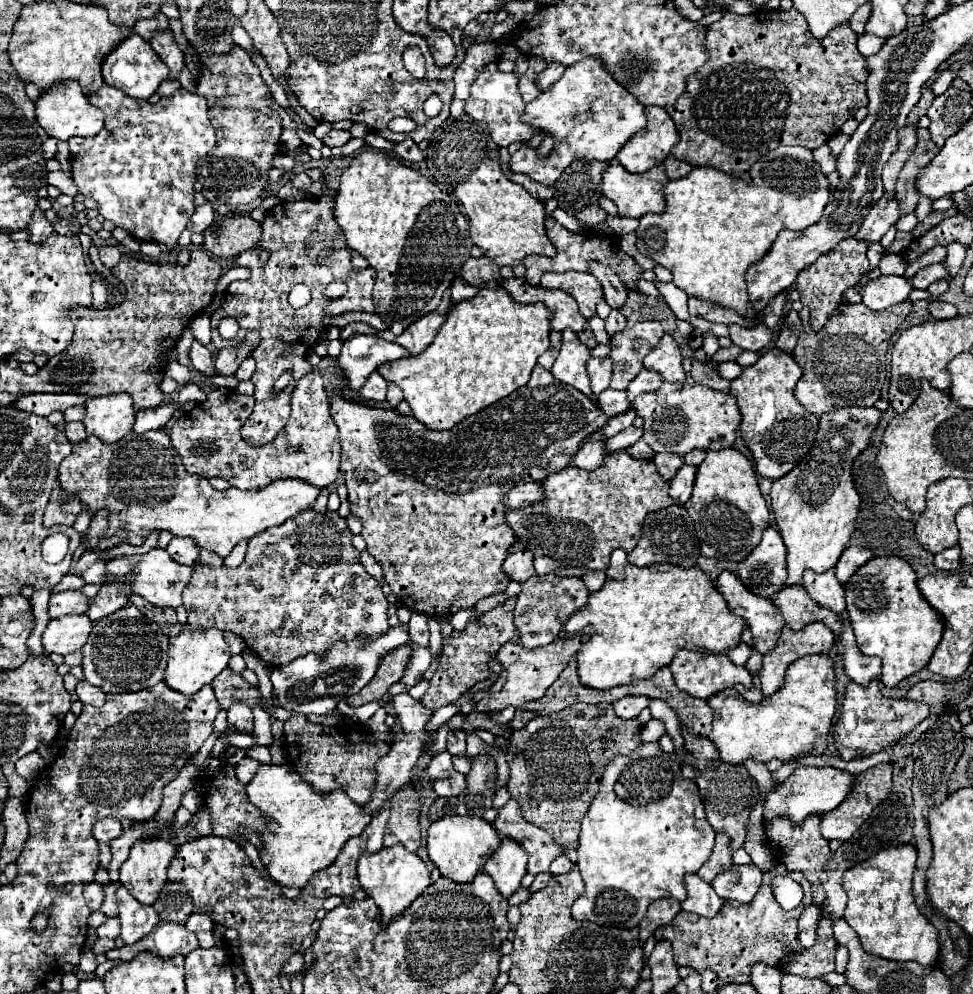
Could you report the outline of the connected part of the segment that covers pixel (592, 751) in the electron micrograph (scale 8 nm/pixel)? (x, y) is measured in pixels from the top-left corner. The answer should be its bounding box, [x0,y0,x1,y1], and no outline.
[507,703,641,847]

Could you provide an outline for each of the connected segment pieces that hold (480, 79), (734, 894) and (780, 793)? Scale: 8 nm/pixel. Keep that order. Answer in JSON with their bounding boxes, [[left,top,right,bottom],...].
[[465,61,539,147],[711,865,761,903],[763,767,855,825]]

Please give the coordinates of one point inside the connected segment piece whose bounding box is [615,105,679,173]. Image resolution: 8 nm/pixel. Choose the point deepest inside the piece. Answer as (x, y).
(649, 147)

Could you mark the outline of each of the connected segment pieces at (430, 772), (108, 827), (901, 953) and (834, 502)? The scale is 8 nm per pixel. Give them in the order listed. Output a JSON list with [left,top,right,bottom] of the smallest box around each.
[[425,751,453,781],[95,819,123,845],[843,845,939,966],[771,407,881,585]]

